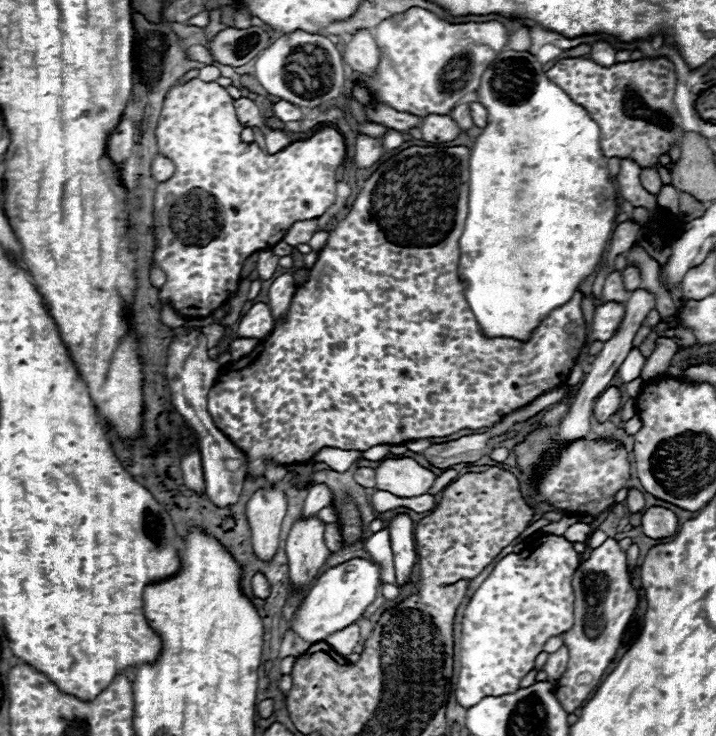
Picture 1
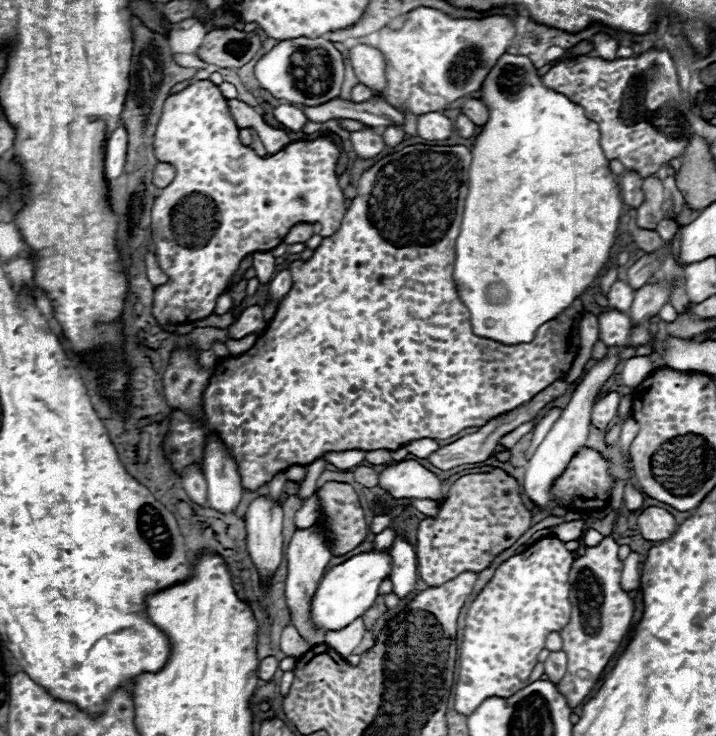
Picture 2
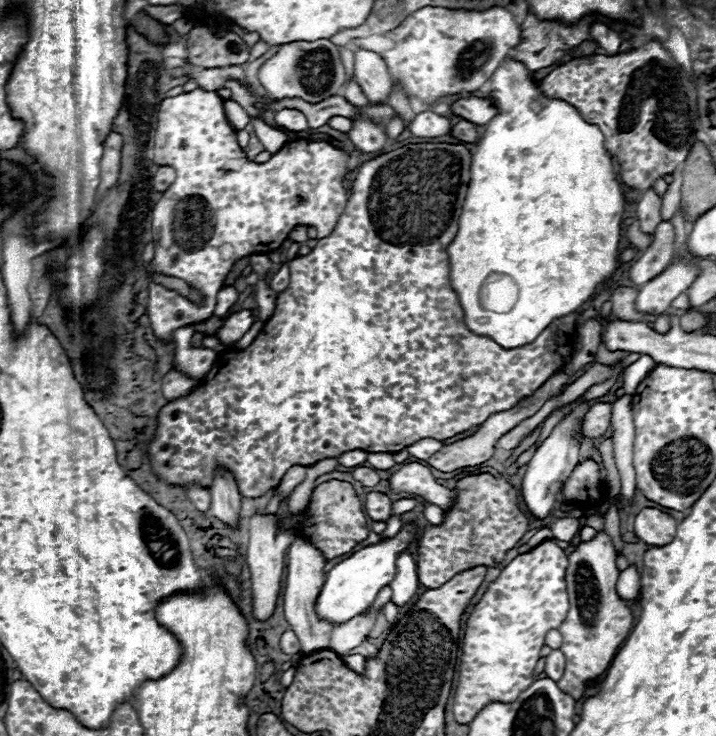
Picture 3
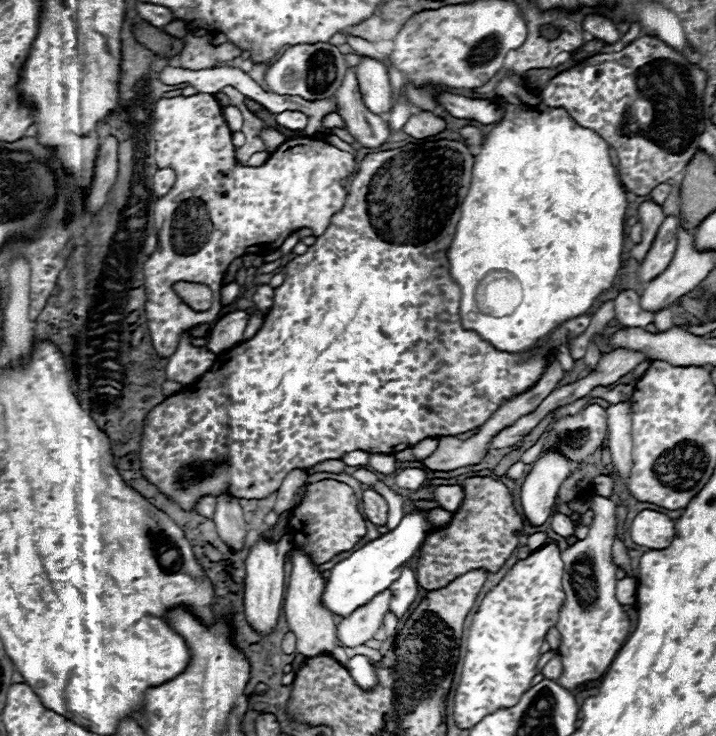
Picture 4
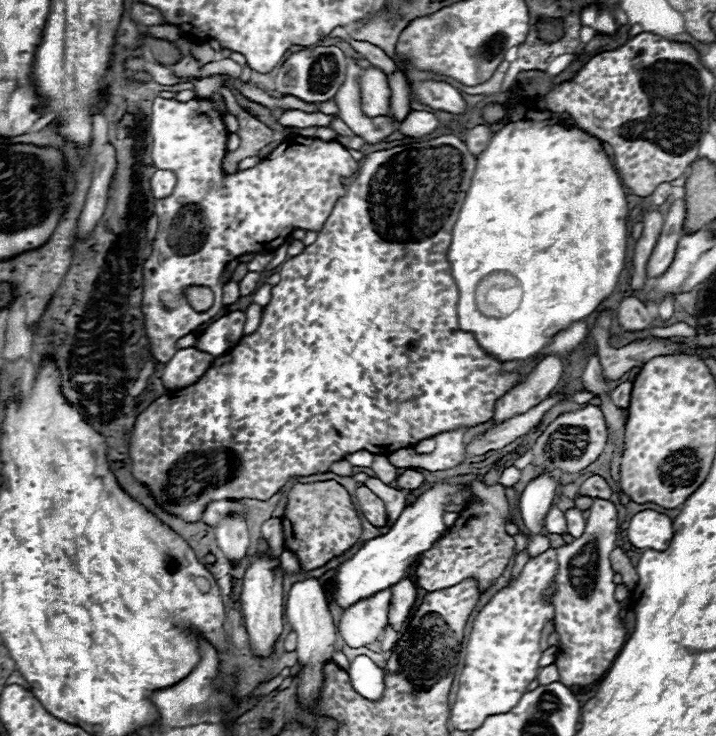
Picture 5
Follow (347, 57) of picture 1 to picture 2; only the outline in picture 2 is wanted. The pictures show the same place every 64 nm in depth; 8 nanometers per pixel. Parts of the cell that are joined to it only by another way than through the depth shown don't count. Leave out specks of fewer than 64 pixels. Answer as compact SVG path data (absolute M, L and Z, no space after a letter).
M356 44L350 48L350 64L356 72L358 82L366 84L374 96L380 96L382 88L386 86L382 52L368 44Z

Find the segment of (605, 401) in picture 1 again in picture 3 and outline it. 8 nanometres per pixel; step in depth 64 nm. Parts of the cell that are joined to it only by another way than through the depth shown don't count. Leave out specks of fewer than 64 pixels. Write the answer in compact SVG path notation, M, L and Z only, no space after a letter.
M596 402L586 412L586 420L582 422L584 438L602 438L610 428L612 418L612 402Z

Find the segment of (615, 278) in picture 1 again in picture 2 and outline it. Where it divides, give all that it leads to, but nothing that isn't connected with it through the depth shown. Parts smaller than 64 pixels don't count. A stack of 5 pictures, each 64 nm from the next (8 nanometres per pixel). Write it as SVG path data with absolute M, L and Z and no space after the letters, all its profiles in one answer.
M616 280L608 292L608 304L620 312L628 312L630 304L632 304L632 298L634 298L634 290L622 282L622 280Z

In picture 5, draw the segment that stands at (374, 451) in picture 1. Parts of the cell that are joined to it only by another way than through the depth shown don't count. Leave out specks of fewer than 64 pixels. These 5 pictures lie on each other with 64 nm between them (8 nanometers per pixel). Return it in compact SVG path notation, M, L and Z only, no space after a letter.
M374 456L372 470L374 470L374 474L376 474L382 482L386 482L386 484L398 478L398 468L396 468L386 456Z

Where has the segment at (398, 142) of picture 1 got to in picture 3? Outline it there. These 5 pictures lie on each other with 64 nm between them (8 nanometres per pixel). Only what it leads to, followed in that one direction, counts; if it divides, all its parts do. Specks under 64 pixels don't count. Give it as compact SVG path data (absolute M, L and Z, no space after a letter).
M394 118L394 120L390 120L390 122L386 122L386 136L390 138L390 140L396 140L400 134L402 134L402 130L404 130L404 122L402 122L402 118Z

